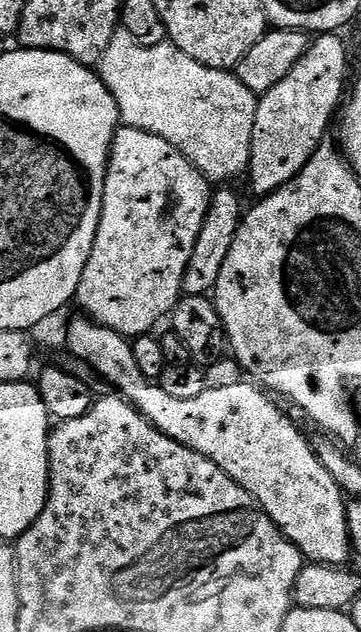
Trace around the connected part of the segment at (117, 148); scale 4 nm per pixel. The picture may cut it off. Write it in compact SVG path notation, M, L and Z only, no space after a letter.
M125 125L124 127L118 128L117 134L113 136L113 146L111 147L111 151L109 152L109 170L107 171L107 175L105 176L105 186L103 187L103 207L101 208L101 218L99 219L99 227L97 228L97 234L95 235L95 243L91 247L91 255L87 259L87 263L83 267L83 275L79 279L79 287L77 288L77 296L75 298L76 304L81 304L80 312L84 314L84 316L92 317L94 321L97 321L101 325L106 325L108 329L113 329L116 333L122 333L124 337L128 337L130 339L136 339L138 337L144 337L146 335L152 334L154 332L153 328L156 327L157 324L160 323L161 320L166 320L167 317L167 305L165 309L165 297L173 297L176 298L178 294L182 292L184 283L185 283L185 272L187 271L187 263L191 263L191 255L195 251L195 243L198 239L201 238L201 228L203 227L203 223L205 222L205 216L209 213L209 202L211 200L211 188L209 189L209 185L211 186L210 178L206 177L205 174L199 172L186 157L181 154L181 152L174 147L171 143L167 143L167 139L163 139L159 135L155 135L154 133L148 133L147 131L143 131L142 129L136 129L135 127L131 127L130 125Z

